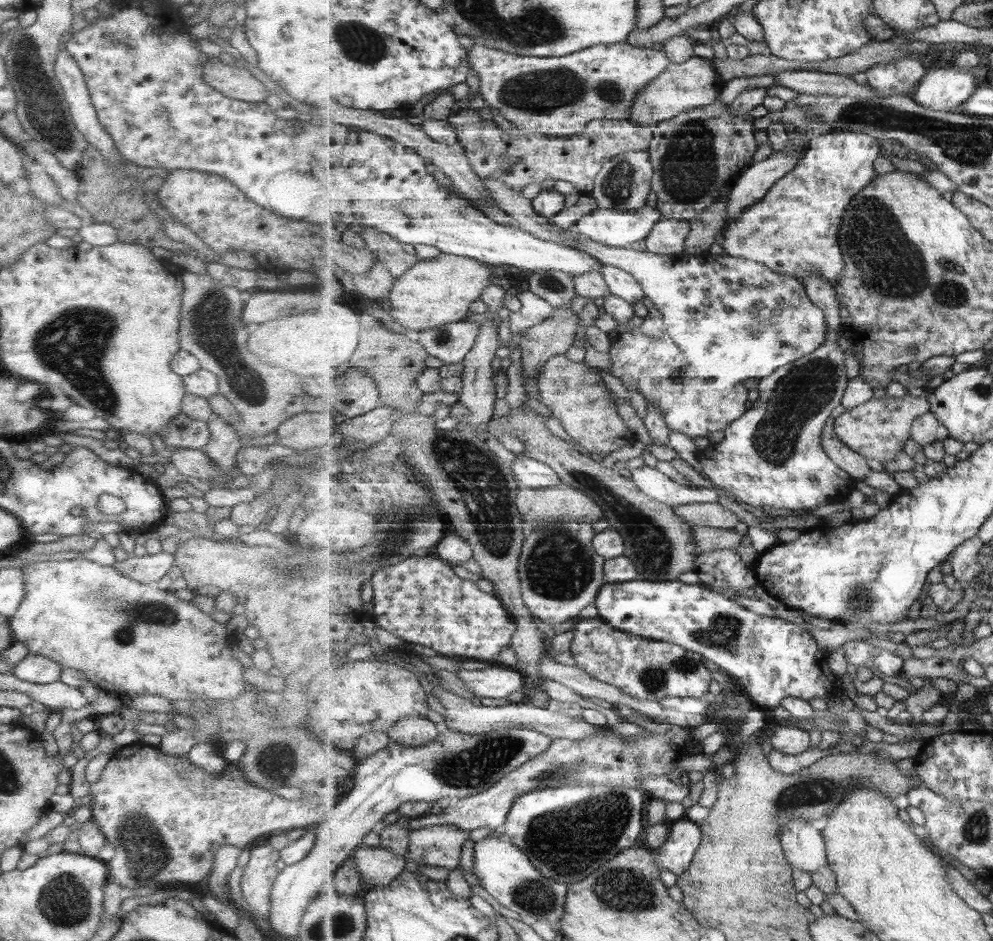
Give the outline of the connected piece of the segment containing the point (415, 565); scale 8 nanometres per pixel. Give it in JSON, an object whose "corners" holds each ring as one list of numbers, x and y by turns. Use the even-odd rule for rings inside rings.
{"corners":[[426,555,380,568,370,578,371,618,404,641,428,646,440,655,497,664,500,652,512,643,518,629,515,617,500,597,459,578,453,567,441,557]]}

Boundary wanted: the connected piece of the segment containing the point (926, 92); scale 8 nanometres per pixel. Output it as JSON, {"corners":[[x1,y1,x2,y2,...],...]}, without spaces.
{"corners":[[930,66,913,92,914,99,925,108,935,111,963,112,962,105,977,89,973,74,962,70]]}

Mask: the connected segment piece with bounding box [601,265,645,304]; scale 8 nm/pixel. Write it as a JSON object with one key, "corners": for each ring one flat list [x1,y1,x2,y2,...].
{"corners":[[604,265,601,272,607,282,608,290,613,295,619,296,631,304,637,304,645,297,642,285,630,272,610,265]]}

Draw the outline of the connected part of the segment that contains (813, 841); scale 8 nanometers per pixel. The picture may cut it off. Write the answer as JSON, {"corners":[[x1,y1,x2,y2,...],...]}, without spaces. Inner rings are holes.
{"corners":[[794,818,791,822,785,824,781,834,781,842,792,866,805,872,810,872,812,875,823,867,828,866,828,846,825,845,823,832,815,830,809,823,810,821,804,818]]}

